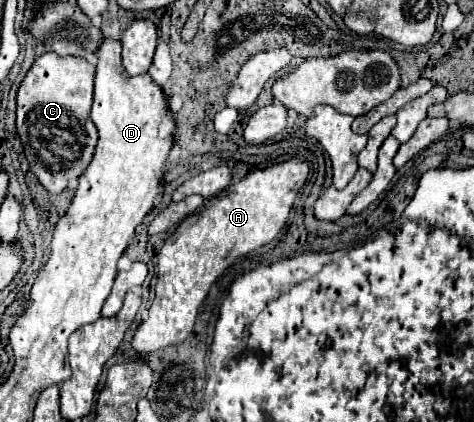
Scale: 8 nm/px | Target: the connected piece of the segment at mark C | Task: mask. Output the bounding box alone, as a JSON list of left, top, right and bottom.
[17,52,97,194]

